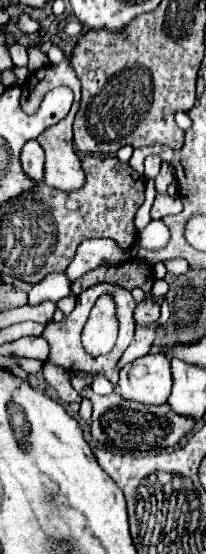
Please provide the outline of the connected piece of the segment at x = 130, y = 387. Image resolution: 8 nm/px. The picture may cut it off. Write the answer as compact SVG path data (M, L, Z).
M146 354L120 370L118 392L136 402L164 404L170 396L170 362L164 354Z

